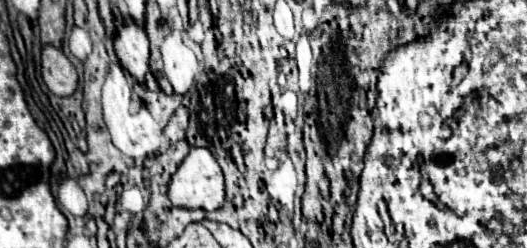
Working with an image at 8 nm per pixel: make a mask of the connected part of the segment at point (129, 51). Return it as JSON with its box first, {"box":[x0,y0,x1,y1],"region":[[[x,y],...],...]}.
{"box":[114,23,150,83],"region":[[[120,23],[114,35],[114,51],[118,55],[120,65],[124,65],[124,69],[128,69],[128,73],[144,83],[144,77],[150,73],[148,69],[148,37],[144,33],[144,29],[136,23]]]}

